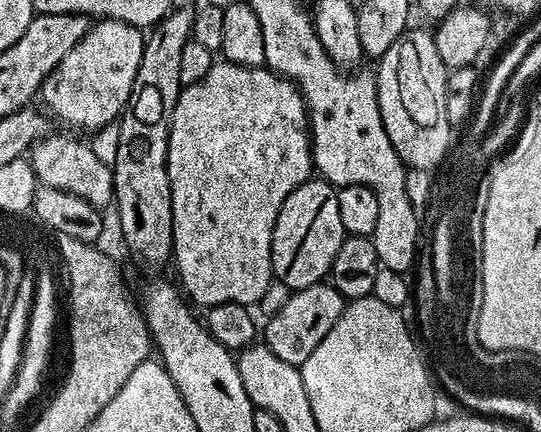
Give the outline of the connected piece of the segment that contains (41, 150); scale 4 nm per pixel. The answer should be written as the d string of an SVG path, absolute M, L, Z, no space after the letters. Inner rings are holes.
M53 132L36 142L30 150L32 170L36 173L37 182L46 187L58 187L58 191L70 191L70 195L78 195L78 199L86 199L86 203L97 207L111 206L114 198L112 167L102 163L87 140L75 141L72 137L63 137Z

